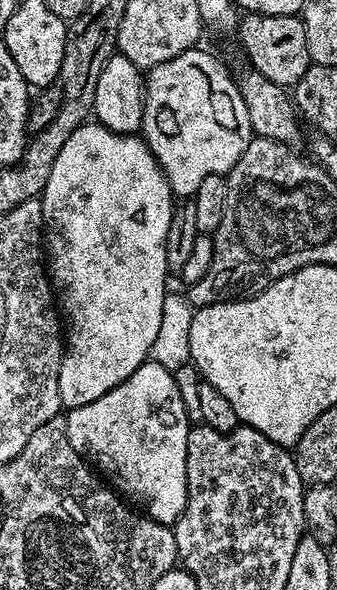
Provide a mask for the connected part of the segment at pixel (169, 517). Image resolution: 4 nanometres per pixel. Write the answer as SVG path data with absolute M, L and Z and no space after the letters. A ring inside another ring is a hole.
M147 360L135 368L127 380L111 388L111 392L99 396L99 400L91 400L91 404L83 404L64 415L67 440L71 440L71 448L75 448L81 458L96 467L112 483L118 495L140 508L145 517L153 518L167 527L176 524L191 506L189 414L185 411L185 398L181 395L177 377L174 371Z

